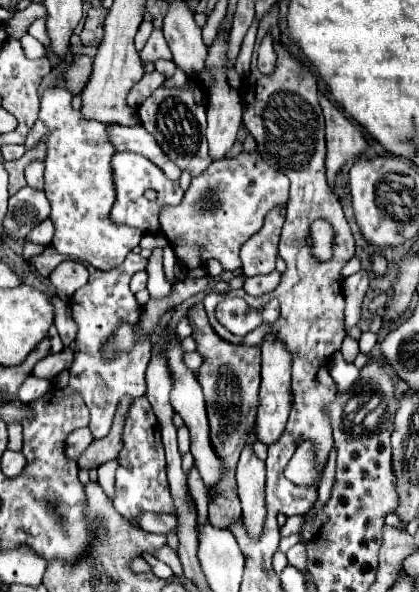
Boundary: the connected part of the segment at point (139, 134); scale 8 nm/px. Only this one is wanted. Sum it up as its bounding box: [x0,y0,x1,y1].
[109,124,181,180]

